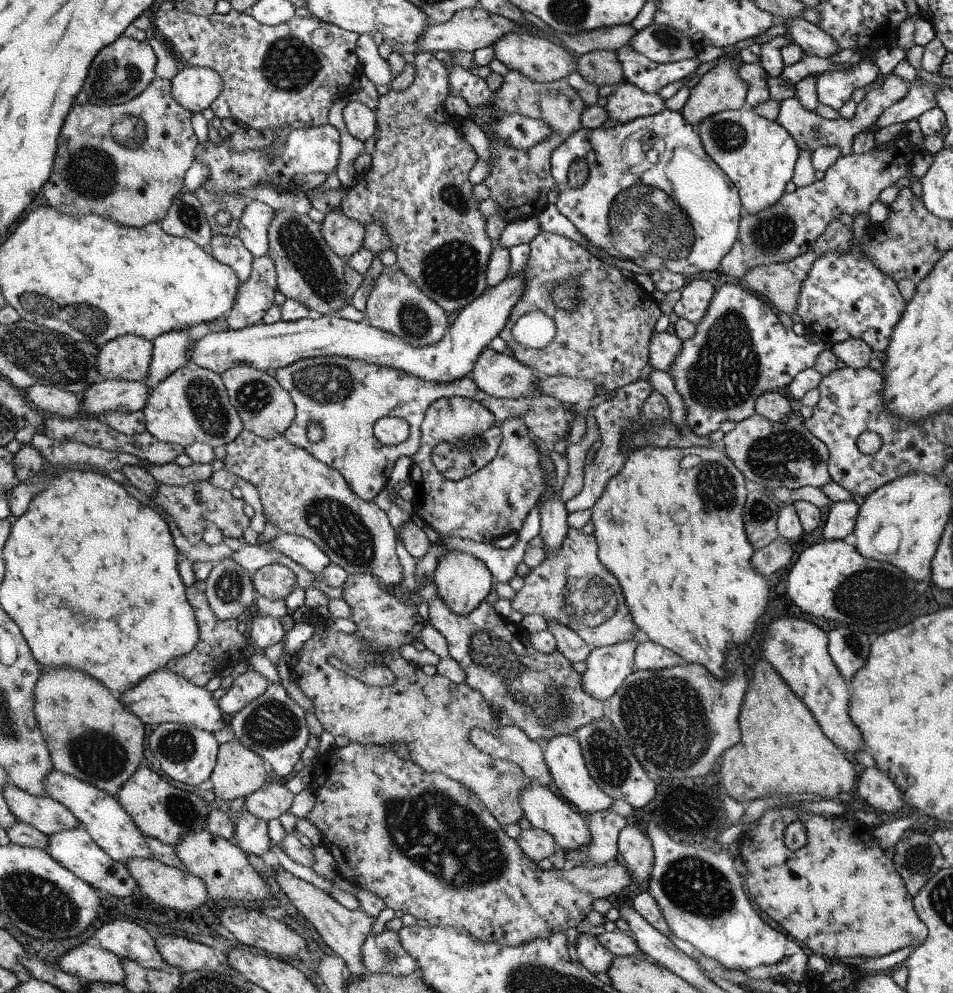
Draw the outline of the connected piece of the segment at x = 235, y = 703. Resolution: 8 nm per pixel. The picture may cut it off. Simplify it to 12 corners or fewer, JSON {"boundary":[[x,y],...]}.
{"boundary":[[249,669],[217,702],[230,718],[262,696],[268,679]]}

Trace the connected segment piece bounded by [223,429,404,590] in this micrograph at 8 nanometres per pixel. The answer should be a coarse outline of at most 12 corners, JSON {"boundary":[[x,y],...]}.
{"boundary":[[244,429],[224,469],[265,520],[348,576],[404,580],[387,512],[283,434]]}

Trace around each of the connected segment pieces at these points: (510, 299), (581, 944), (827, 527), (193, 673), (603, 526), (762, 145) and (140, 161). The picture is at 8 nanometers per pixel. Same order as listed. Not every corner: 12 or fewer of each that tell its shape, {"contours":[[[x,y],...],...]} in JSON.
{"contours":[[[489,287],[432,346],[337,314],[210,332],[191,365],[222,375],[335,355],[446,384],[472,374],[524,294]],[[579,933],[578,960],[594,975],[607,973],[614,956],[597,936]],[[836,502],[824,520],[824,540],[854,531],[859,506]],[[195,584],[187,602],[199,643],[166,667],[204,687],[241,662],[246,648],[236,619],[220,620]],[[721,447],[629,453],[590,509],[642,638],[718,680],[767,578]],[[743,108],[704,118],[706,154],[745,214],[782,198],[801,154]],[[157,77],[76,104],[46,202],[159,224],[198,144]]]}

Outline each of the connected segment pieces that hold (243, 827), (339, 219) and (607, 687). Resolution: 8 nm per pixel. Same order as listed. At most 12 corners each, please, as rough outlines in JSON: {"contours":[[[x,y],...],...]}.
{"contours":[[[244,811],[234,839],[248,855],[270,852],[268,823]],[[341,211],[325,216],[322,236],[347,260],[363,247],[366,228]],[[639,641],[594,647],[582,684],[607,702],[636,669]]]}

